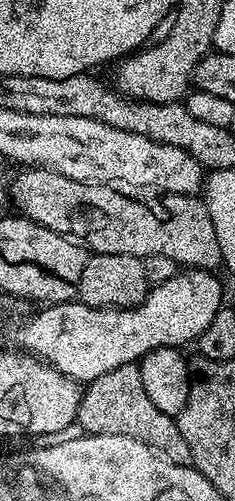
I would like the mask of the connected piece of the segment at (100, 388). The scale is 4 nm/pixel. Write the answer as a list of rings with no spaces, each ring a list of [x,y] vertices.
[[[125,366],[110,370],[110,374],[102,374],[102,378],[91,381],[83,389],[76,424],[84,427],[81,429],[89,436],[122,434],[150,446],[175,464],[192,463],[190,446],[186,446],[186,438],[182,438],[175,419],[162,414],[162,410],[158,410],[158,406],[154,406],[154,402],[146,398],[146,390],[140,381],[139,367]]]

